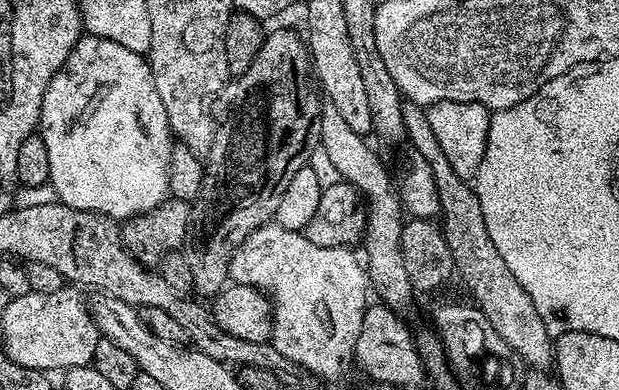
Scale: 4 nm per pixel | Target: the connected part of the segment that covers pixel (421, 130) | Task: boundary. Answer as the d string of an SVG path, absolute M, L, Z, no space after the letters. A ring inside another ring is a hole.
M406 101L402 108L403 124L407 142L413 145L413 154L423 156L431 168L431 176L435 180L437 199L441 204L440 221L443 223L445 239L451 248L453 268L456 277L461 277L463 285L469 289L472 301L491 320L491 328L503 336L510 351L518 359L526 362L529 368L545 368L554 361L555 342L549 330L543 324L539 312L535 312L535 304L531 304L531 296L523 292L523 284L515 280L511 268L507 268L507 260L499 256L499 248L495 248L495 240L491 240L491 232L487 232L487 224L483 220L483 208L479 208L479 196L476 189L451 168L447 156L443 156L443 148L439 148L439 140L431 129L428 113L415 102Z

